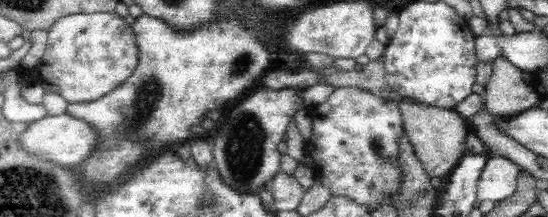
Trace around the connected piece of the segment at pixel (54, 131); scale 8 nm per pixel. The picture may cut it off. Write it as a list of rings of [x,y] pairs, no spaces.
[[[71,115],[48,116],[33,121],[28,128],[20,134],[20,142],[23,149],[29,155],[35,155],[38,159],[54,162],[60,166],[73,168],[77,162],[83,161],[95,148],[99,135],[81,119],[73,118]]]

